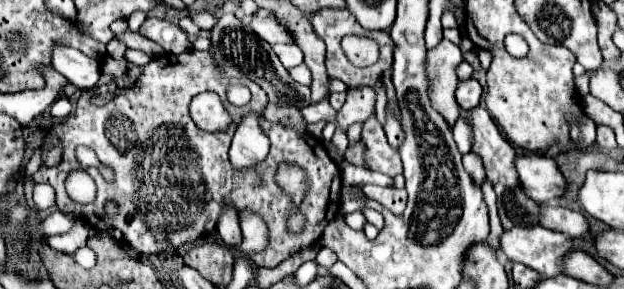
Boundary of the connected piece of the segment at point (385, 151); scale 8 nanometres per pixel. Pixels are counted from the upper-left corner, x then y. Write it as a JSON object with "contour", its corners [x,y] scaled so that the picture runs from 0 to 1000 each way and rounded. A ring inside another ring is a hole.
{"contour":[[[601,398],[582,426],[579,481],[588,502],[585,550],[598,592],[607,592],[627,612],[646,599],[639,529],[630,522],[630,509],[620,495],[620,474],[614,467],[614,439],[604,426]]]}

